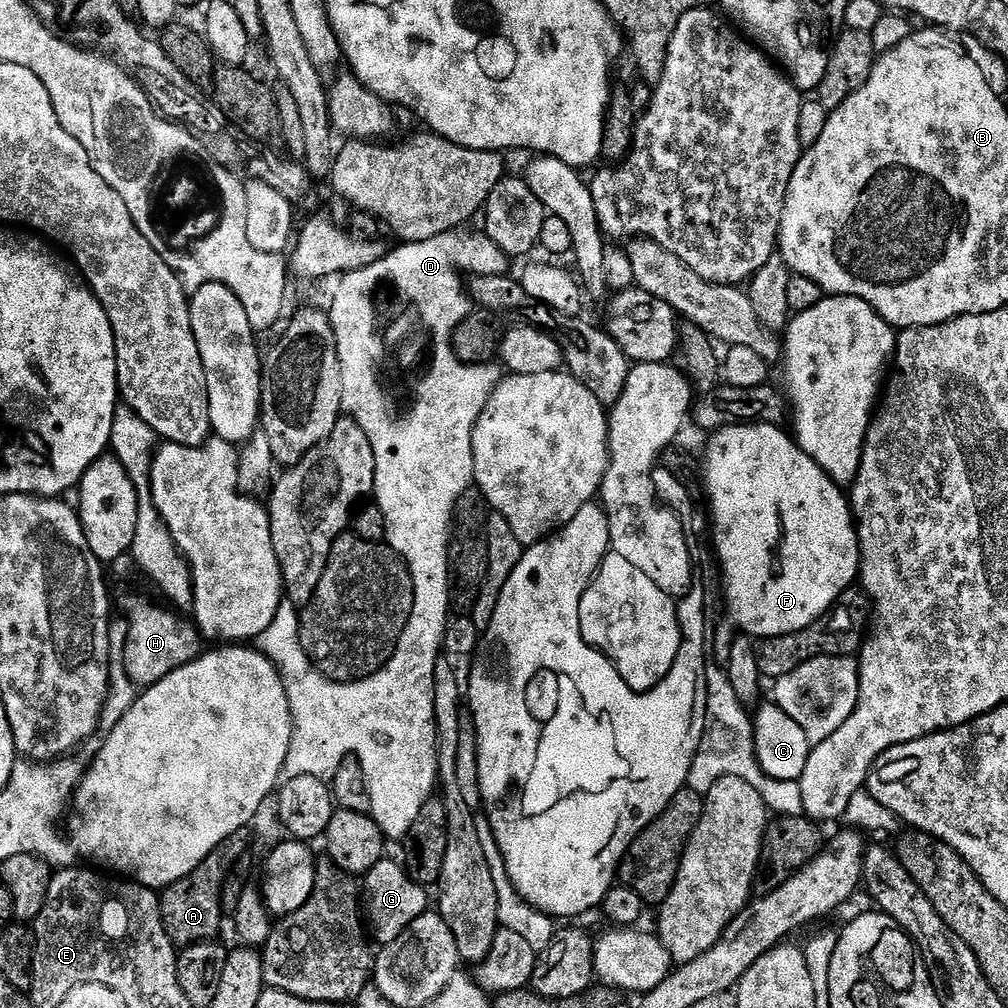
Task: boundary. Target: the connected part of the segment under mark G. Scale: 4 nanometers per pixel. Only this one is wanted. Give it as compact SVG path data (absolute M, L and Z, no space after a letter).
M391 858L379 860L362 880L362 912L371 939L380 946L394 942L394 938L398 938L419 916L429 911L428 892L425 885L416 883L408 875L403 863L395 864Z

